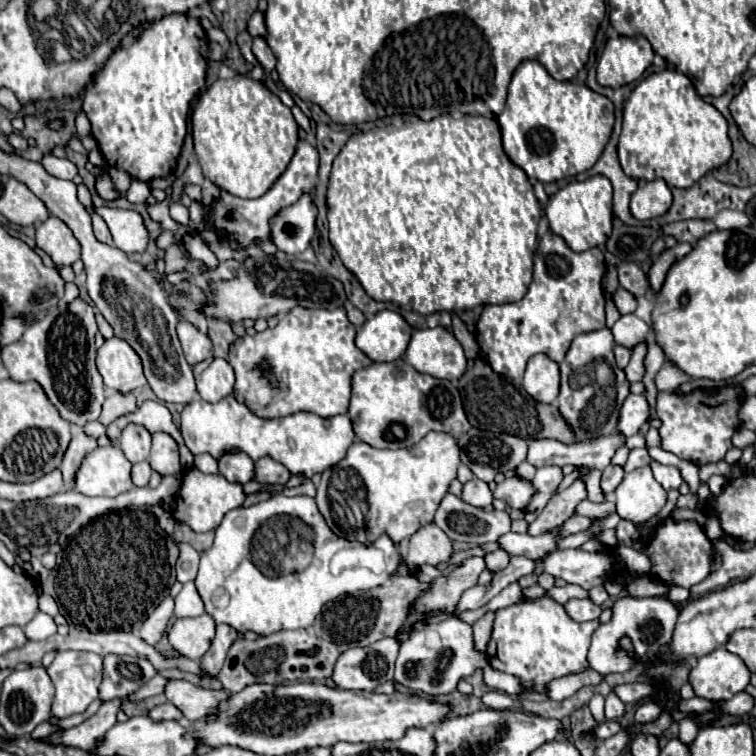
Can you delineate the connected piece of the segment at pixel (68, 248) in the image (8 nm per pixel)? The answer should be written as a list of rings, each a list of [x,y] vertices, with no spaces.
[[[55,216],[37,226],[37,246],[61,266],[71,266],[75,260],[79,260],[79,242],[67,224]]]

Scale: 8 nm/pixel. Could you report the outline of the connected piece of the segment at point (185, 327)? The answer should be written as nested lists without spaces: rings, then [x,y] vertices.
[[[179,320],[177,336],[179,336],[179,342],[183,346],[185,360],[191,366],[195,366],[195,364],[203,362],[207,356],[211,356],[211,340],[209,340],[209,336],[203,334],[201,330],[197,330],[187,320]]]

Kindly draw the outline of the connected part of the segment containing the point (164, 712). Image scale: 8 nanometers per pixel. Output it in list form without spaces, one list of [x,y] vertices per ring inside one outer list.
[[[159,704],[149,712],[149,718],[153,720],[179,720],[183,722],[183,714],[173,704]]]

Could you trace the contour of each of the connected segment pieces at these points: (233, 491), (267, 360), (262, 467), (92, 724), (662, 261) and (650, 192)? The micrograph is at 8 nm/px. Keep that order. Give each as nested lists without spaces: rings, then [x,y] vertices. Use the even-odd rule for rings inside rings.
[[[193,466],[189,472],[183,474],[183,486],[177,494],[177,506],[175,506],[173,514],[179,522],[189,524],[195,532],[209,532],[221,524],[223,516],[229,510],[239,508],[239,504],[243,504],[243,500],[245,500],[245,494],[239,484],[231,484],[223,476],[203,474]]]
[[[293,308],[285,314],[275,328],[245,336],[233,342],[229,352],[229,364],[235,370],[235,398],[243,402],[259,418],[281,418],[295,412],[313,412],[321,418],[347,414],[351,396],[351,376],[369,366],[371,360],[355,346],[355,328],[347,320],[345,308],[335,310],[307,310]]]
[[[263,458],[255,462],[255,480],[263,482],[263,484],[285,484],[291,478],[291,474],[287,472],[287,468],[283,468],[283,464],[271,460],[271,458]]]
[[[121,700],[105,702],[99,708],[99,712],[95,716],[91,716],[89,720],[85,720],[81,726],[75,726],[61,734],[53,734],[45,740],[53,742],[53,744],[67,744],[67,746],[83,748],[83,750],[89,750],[89,748],[95,750],[101,744],[105,732],[117,722],[115,716],[117,716],[119,708],[121,708]]]
[[[677,244],[677,246],[673,246],[673,248],[663,250],[663,252],[655,258],[655,262],[651,264],[649,274],[647,274],[647,280],[649,280],[649,286],[651,286],[653,292],[659,292],[659,290],[663,288],[663,282],[665,282],[665,276],[667,276],[667,272],[669,272],[671,264],[673,264],[675,260],[683,258],[687,252],[691,252],[691,246],[689,246],[689,244]]]
[[[665,180],[641,182],[631,194],[631,214],[637,220],[651,220],[663,216],[671,206],[671,190]]]

